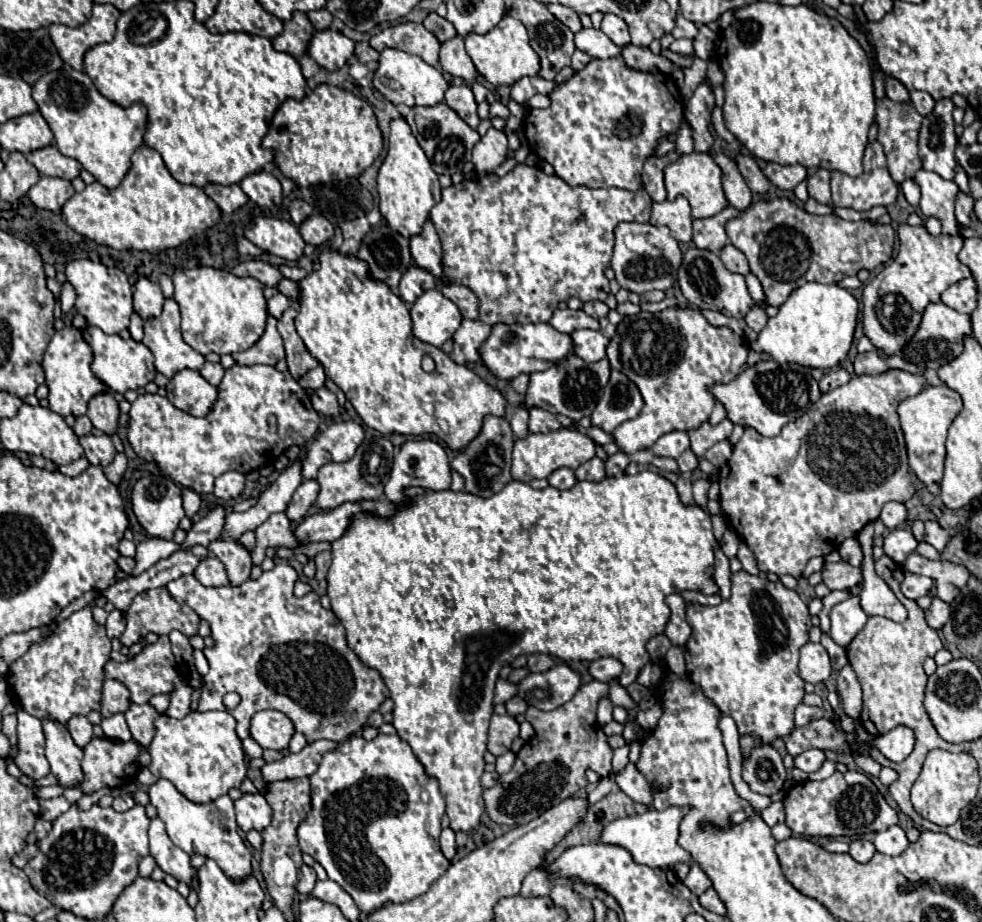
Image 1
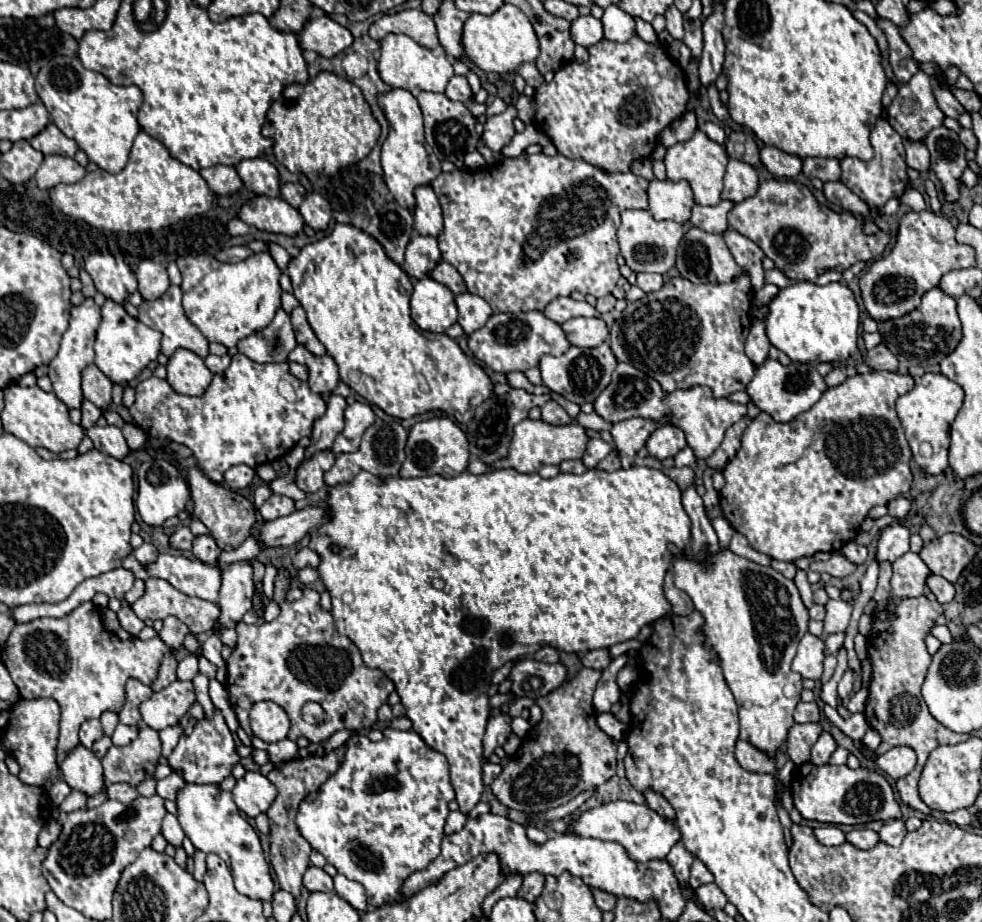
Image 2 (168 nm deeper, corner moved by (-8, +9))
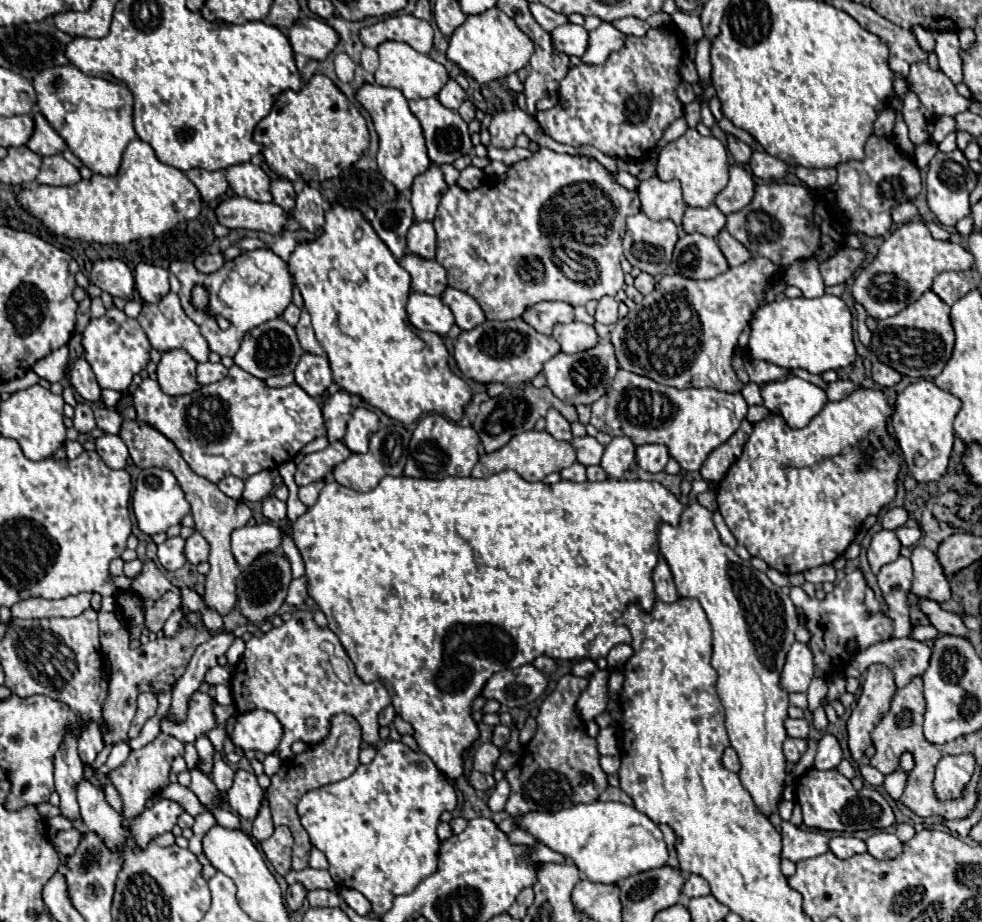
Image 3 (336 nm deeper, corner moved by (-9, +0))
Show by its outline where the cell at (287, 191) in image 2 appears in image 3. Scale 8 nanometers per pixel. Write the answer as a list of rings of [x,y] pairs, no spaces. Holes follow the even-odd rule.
[[[278,178],[278,180],[272,180],[270,182],[270,194],[272,194],[272,200],[282,206],[284,210],[292,210],[294,208],[294,200],[296,200],[296,192],[292,188],[292,182],[290,180],[284,180],[284,178]]]

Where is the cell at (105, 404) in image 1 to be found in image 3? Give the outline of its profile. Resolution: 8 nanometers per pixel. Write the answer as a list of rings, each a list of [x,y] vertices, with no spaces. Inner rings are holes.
[[[82,356],[70,364],[70,384],[86,402],[100,400],[100,386],[96,382],[96,376],[92,374],[92,368],[88,366],[88,362],[84,362]]]

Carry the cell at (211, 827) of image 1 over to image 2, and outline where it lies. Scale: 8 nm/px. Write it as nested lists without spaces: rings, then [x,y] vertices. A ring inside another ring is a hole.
[[[187,783],[177,791],[177,819],[185,835],[191,839],[195,849],[203,853],[219,855],[233,873],[235,887],[239,893],[267,901],[273,897],[273,879],[269,865],[263,857],[263,849],[255,829],[241,817],[231,791],[221,789],[219,785],[191,785]]]

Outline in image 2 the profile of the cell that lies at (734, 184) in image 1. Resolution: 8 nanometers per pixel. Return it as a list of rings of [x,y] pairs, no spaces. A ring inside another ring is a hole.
[[[729,159],[725,173],[725,189],[721,193],[723,199],[733,203],[741,203],[757,193],[757,171],[739,159]]]

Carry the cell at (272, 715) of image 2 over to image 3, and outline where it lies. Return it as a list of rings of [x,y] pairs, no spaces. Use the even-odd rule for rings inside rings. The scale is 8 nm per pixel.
[[[252,710],[248,714],[240,714],[230,738],[240,750],[260,750],[264,754],[272,754],[278,748],[282,738],[282,726],[274,714],[266,710]]]

